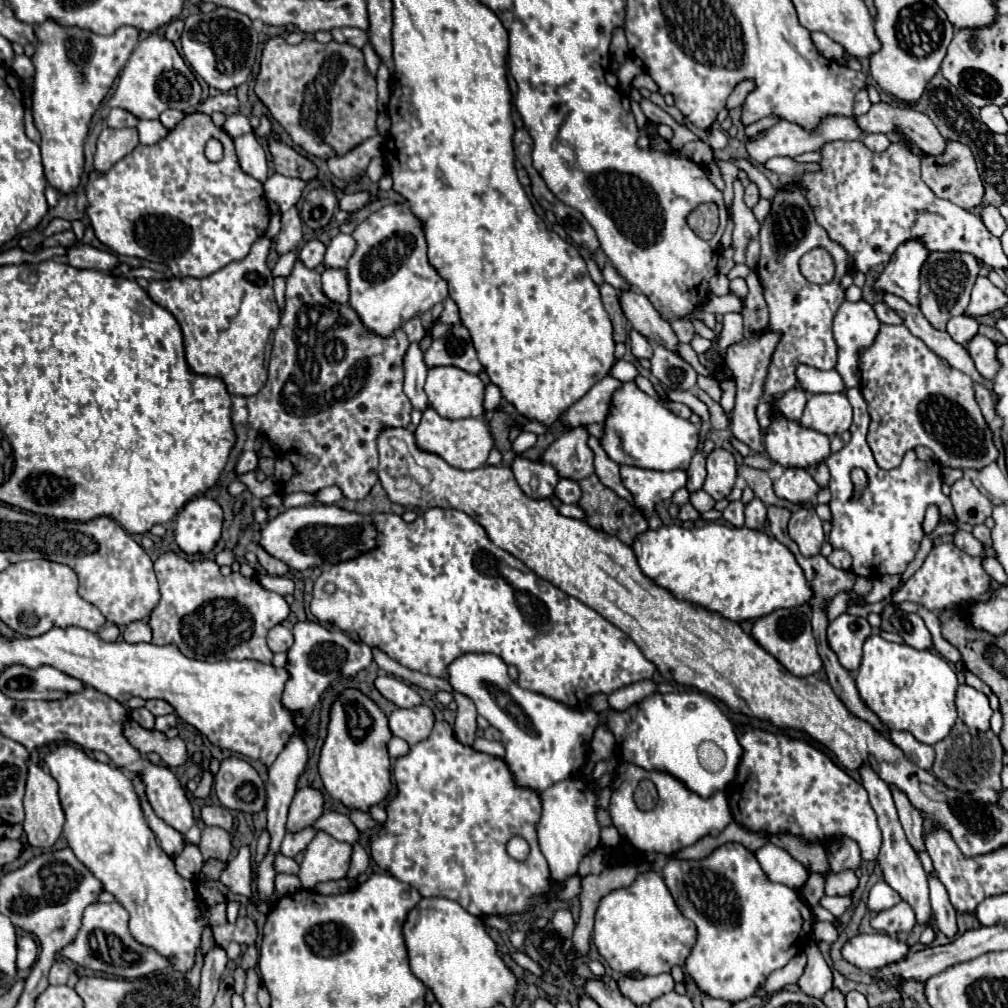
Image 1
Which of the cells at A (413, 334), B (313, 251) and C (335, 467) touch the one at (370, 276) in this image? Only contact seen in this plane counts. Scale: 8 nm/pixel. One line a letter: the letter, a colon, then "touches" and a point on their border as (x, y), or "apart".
A: touches (411, 317)
B: apart
C: touches (367, 327)

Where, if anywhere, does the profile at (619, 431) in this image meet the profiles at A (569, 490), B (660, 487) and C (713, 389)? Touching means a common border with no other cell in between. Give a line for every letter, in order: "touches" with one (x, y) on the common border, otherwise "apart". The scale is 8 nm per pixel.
A: apart
B: touches (650, 468)
C: apart

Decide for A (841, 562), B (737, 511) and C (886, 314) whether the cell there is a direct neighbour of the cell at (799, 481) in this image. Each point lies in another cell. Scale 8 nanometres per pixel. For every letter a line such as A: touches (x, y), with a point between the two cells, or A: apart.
A: apart
B: apart
C: apart

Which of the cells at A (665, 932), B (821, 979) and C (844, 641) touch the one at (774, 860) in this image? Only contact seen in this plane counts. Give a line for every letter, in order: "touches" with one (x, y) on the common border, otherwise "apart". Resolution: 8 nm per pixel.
A: apart
B: apart
C: apart

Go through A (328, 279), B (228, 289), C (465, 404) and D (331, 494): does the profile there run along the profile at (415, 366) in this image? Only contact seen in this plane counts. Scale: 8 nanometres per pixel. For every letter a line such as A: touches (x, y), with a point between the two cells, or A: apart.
A: apart
B: apart
C: touches (424, 386)
D: apart

